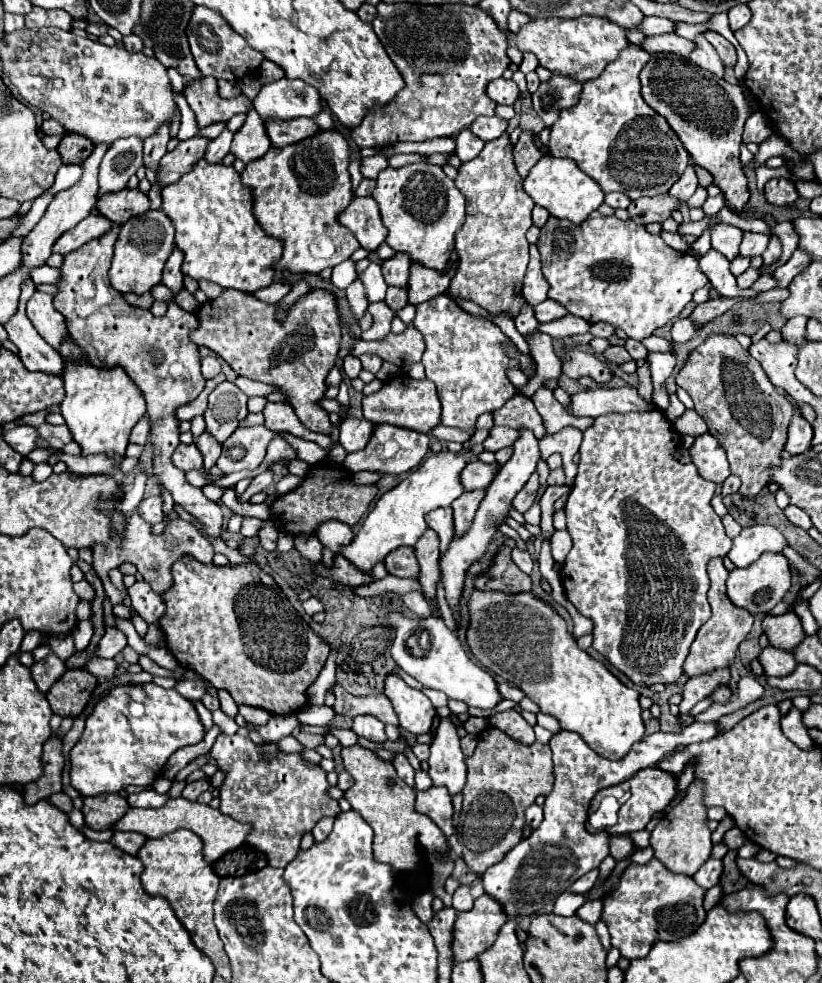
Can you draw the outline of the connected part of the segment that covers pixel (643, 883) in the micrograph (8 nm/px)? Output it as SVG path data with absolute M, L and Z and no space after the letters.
M656 857L646 865L630 863L622 873L618 885L604 895L602 917L610 931L612 947L626 959L646 957L656 941L676 941L690 937L706 919L702 907L704 889L694 883L692 877L682 873L670 873Z

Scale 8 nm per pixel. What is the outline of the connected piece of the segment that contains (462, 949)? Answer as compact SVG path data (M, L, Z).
M486 893L474 901L472 911L458 913L458 919L454 925L456 961L476 959L482 951L486 951L494 943L506 919L508 915L504 913L502 903L498 903Z

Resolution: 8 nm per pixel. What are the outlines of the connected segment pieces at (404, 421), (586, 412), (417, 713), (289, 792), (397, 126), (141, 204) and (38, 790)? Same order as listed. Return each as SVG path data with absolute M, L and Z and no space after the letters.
M408 375L390 377L378 393L372 393L362 399L362 409L364 417L376 425L390 423L390 425L400 425L404 429L414 429L418 433L428 433L430 429L434 429L440 423L440 411L442 411L434 383L428 379L416 381Z
M634 387L618 389L588 389L570 397L570 405L564 409L574 417L598 417L606 413L628 413L640 411L642 407L654 407L652 401L644 401L636 395Z
M388 673L384 679L384 693L394 705L402 729L416 735L432 729L436 711L422 691L408 687L396 673Z
M218 735L218 739L214 741L212 749L210 749L212 759L218 763L218 767L226 773L226 779L220 787L220 809L234 817L236 821L242 823L252 823L252 833L248 837L248 843L252 847L256 847L258 851L266 853L268 863L272 867L284 867L286 863L290 863L290 859L294 859L294 853L298 853L300 849L300 839L306 831L312 831L312 827L316 825L316 821L324 815L332 815L336 817L340 813L338 801L330 799L326 795L328 789L328 781L326 781L326 773L312 763L302 761L300 753L280 753L278 757L270 759L264 757L258 749L258 745L254 745L250 739L236 735Z
M378 3L378 17L372 27L388 51L390 59L402 73L406 81L406 89L398 93L398 97L388 107L378 107L368 113L362 123L352 129L352 141L364 147L388 145L398 141L428 141L434 137L452 137L462 129L468 129L480 115L492 117L496 103L486 95L486 85L502 77L504 69L510 65L506 55L508 41L498 25L486 11L478 11L478 7L470 5L418 5L418 3Z
M122 189L118 193L98 197L96 207L106 219L122 225L128 219L146 213L150 209L150 199L140 189Z
M50 737L44 743L42 775L40 775L40 779L24 785L22 795L28 805L34 805L40 799L48 799L50 795L62 791L62 769L64 769L62 745L64 745L62 737Z

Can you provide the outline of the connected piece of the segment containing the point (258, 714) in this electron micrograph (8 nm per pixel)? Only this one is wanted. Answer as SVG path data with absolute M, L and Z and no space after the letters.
M239 705L238 713L242 715L248 723L252 723L253 725L264 725L264 723L268 723L270 717L272 717L272 713L264 711L264 709L260 709L260 707L247 705Z

